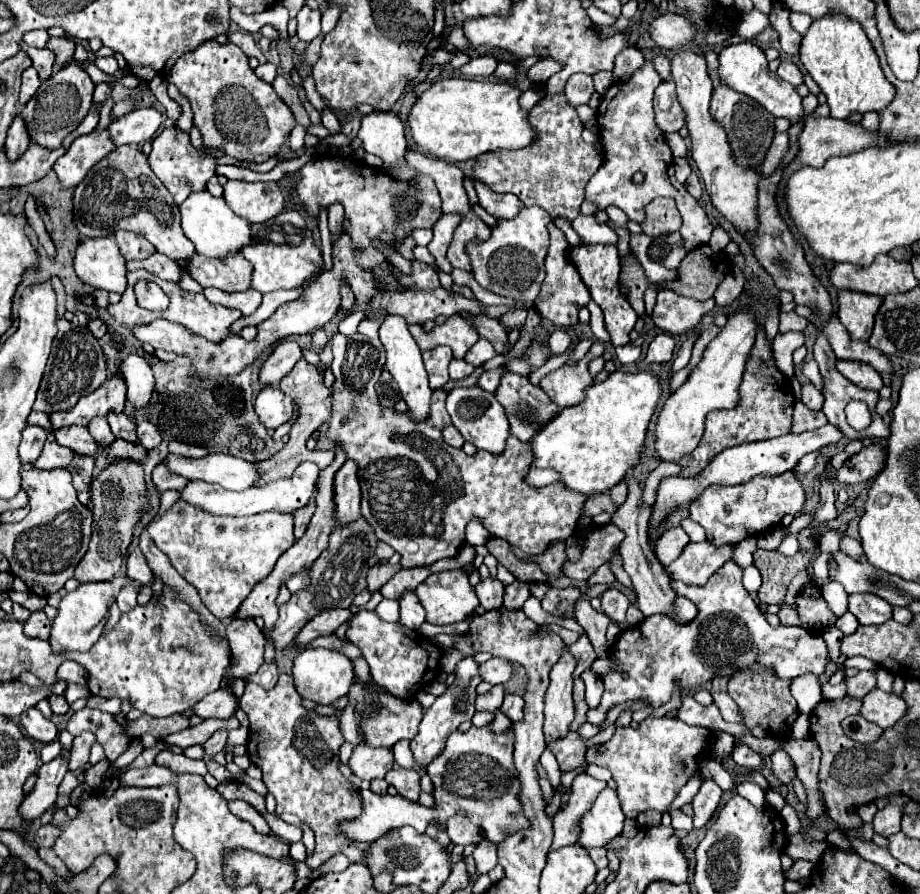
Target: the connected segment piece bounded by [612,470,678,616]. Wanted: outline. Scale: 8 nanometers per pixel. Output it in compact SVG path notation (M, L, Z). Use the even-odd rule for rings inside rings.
M632 470L626 476L628 482L628 498L626 502L616 510L616 514L612 516L612 522L626 534L624 542L620 544L620 556L624 560L624 570L630 574L632 584L636 588L638 594L638 606L642 610L644 616L654 616L654 614L662 614L662 616L672 616L674 614L674 600L678 598L678 594L672 590L670 586L670 578L664 572L664 566L652 558L652 550L648 546L648 520L650 520L650 508L638 508L640 506L640 496L642 496L642 488L638 486L638 482L632 476Z

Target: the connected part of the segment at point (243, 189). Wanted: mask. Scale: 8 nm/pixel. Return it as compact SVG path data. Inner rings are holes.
M228 180L224 186L228 206L250 224L262 224L284 210L284 196L276 182L240 182Z

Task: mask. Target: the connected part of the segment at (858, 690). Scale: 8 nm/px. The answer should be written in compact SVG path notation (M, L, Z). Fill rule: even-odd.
M858 672L854 678L846 678L848 696L864 698L876 688L876 672Z

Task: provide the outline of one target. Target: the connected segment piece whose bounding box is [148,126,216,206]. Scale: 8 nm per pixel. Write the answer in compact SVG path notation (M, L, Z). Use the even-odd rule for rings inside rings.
M178 126L174 128L164 128L154 140L152 140L152 152L148 156L148 164L152 172L158 176L158 180L168 188L172 194L174 202L180 206L190 192L200 192L206 188L208 180L216 174L216 160L212 156L204 156L190 144L190 136L180 130Z

